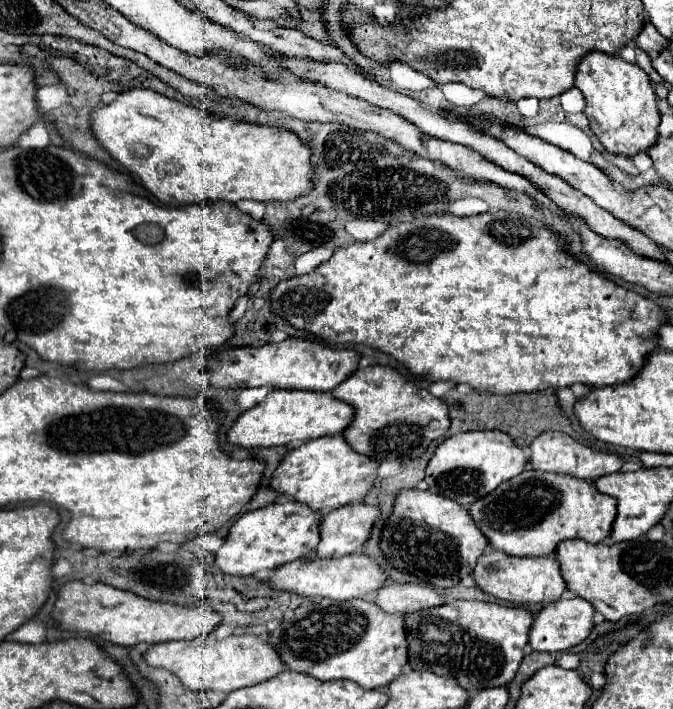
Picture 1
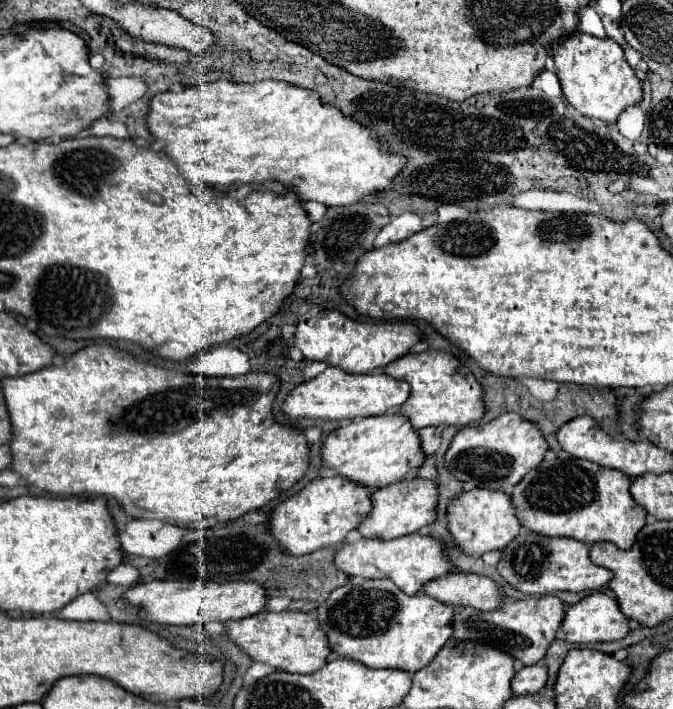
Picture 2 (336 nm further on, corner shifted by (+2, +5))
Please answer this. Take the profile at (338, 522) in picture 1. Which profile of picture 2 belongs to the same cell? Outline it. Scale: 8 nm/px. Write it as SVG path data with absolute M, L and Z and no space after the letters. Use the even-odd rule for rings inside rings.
M404 479L394 485L386 485L372 493L372 511L360 523L358 531L364 537L378 537L378 539L396 539L402 535L410 535L420 531L422 527L434 523L436 507L438 507L438 485L432 479Z

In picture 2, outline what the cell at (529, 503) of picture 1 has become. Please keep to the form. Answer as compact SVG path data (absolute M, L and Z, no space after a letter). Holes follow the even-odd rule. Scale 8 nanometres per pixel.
M560 451L524 475L512 493L512 501L522 519L522 527L534 533L574 537L588 545L610 541L620 549L630 549L638 531L646 525L646 509L634 503L630 483L632 477L618 469L606 469Z

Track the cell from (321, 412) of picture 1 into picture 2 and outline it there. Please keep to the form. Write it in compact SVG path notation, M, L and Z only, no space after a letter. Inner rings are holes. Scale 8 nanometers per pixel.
M328 367L318 377L298 385L284 403L284 413L290 417L310 417L310 419L324 419L324 421L342 421L342 419L356 419L356 417L372 417L384 415L392 409L402 407L402 403L410 395L410 385L406 381L398 381L386 373L364 373L364 375L350 375L346 371L338 371L338 367Z

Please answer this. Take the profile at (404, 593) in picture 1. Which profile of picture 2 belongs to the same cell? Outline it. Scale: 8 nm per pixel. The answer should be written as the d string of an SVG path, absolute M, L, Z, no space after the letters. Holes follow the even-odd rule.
M456 571L426 583L424 593L442 603L474 607L478 611L494 611L506 599L496 581L484 575L462 575Z

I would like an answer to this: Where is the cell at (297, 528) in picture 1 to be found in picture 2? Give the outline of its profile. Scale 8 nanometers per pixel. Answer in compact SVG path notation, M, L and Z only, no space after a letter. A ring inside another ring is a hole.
M340 475L318 477L274 509L270 517L270 531L282 549L292 555L306 555L310 551L342 543L344 537L370 513L370 507L370 491L366 491L366 487L350 483Z

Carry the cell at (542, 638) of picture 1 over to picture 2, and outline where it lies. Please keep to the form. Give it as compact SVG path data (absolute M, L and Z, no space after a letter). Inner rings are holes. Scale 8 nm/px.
M594 591L586 595L580 603L568 607L564 623L562 623L562 633L566 641L570 643L598 643L598 641L620 641L628 635L628 617L620 611L620 605L616 597L610 597L604 591Z

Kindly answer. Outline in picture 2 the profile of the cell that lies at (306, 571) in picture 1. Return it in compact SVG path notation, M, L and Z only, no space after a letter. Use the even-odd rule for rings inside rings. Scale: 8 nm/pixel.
M357 530L348 533L344 547L338 549L336 567L350 577L362 575L366 579L392 579L406 595L416 595L424 587L424 583L444 577L452 571L446 545L432 535L412 533L394 541L384 541L364 538Z

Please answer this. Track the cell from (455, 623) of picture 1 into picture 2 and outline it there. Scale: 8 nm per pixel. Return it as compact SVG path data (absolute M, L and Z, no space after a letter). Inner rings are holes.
M530 597L522 601L506 601L494 611L476 611L476 609L462 609L454 615L454 639L456 641L502 641L502 651L508 651L514 659L522 661L524 665L536 665L544 659L550 643L556 639L556 631L564 619L564 603L554 597Z

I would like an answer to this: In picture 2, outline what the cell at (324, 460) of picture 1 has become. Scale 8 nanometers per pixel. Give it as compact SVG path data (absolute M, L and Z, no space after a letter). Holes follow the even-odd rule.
M398 411L384 413L378 417L356 419L344 427L334 429L326 437L322 457L326 467L336 469L338 475L360 485L366 485L372 491L404 479L410 471L418 469L426 459L418 431L410 427L410 419L406 419L406 415Z

